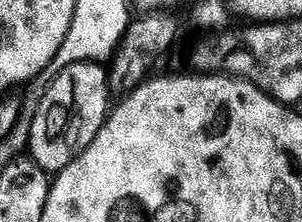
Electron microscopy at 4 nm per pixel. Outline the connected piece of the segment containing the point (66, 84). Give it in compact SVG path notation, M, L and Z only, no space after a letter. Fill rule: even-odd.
M68 62L64 66L65 67L61 68L60 71L56 73L55 80L53 80L51 84L46 84L46 91L43 95L43 99L40 101L40 107L37 109L35 120L32 123L29 155L38 165L40 165L41 169L48 173L64 171L64 169L66 169L66 167L95 140L97 133L103 128L104 123L107 122L107 116L109 114L109 103L107 107L107 89L109 90L108 72L104 70L98 62Z

